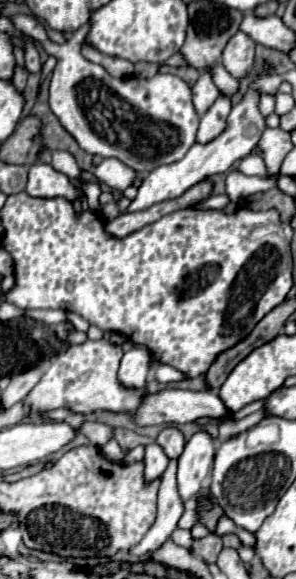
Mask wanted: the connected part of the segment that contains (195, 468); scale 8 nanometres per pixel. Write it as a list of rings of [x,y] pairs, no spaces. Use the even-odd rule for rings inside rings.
[[[198,431],[184,447],[182,457],[178,459],[178,493],[182,501],[196,499],[202,479],[212,469],[214,461],[214,443],[208,433]]]

